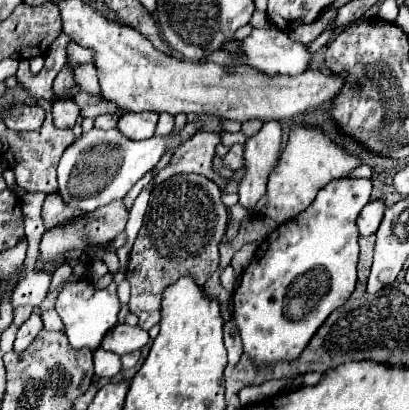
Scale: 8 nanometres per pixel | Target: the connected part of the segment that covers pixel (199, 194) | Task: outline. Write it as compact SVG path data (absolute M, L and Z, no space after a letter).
M176 174L168 178L166 182L160 182L154 186L148 210L144 216L144 224L138 232L138 238L132 246L128 268L126 268L126 278L130 282L132 294L130 294L130 312L138 316L138 326L144 330L150 330L154 324L160 322L160 310L162 310L162 292L166 286L174 284L182 276L190 276L198 286L204 286L206 278L210 272L216 270L218 266L218 244L226 232L226 208L220 200L222 192L220 188L210 182L208 178L202 178L198 174Z

